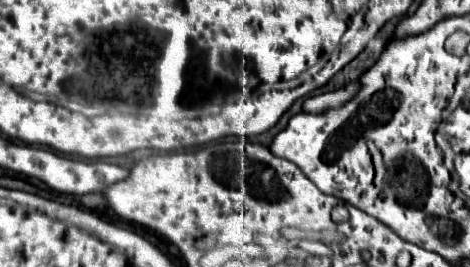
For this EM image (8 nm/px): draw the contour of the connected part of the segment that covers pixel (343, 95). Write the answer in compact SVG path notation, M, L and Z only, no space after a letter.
M359 80L347 84L341 90L325 92L325 94L319 94L319 96L311 96L311 98L307 98L303 102L303 112L323 112L323 110L329 110L329 108L343 106L345 102L349 102L357 94L357 90L361 90L361 82Z

